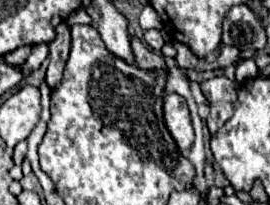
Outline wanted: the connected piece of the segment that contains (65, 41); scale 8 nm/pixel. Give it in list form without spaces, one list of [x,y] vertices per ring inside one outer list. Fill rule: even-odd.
[[[59,23],[57,25],[57,37],[49,43],[49,69],[47,69],[47,83],[49,87],[57,87],[59,81],[61,81],[61,75],[63,75],[63,67],[67,63],[67,57],[69,57],[69,49],[71,49],[71,33],[69,33],[69,27],[65,23]]]

